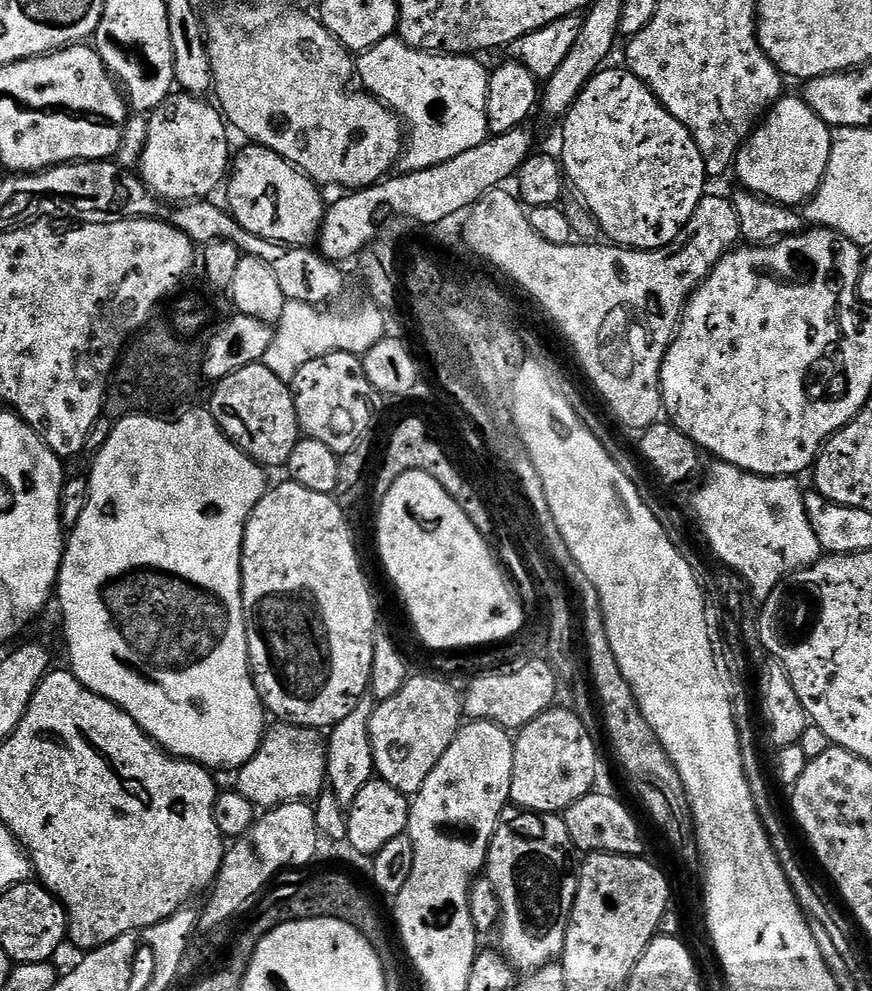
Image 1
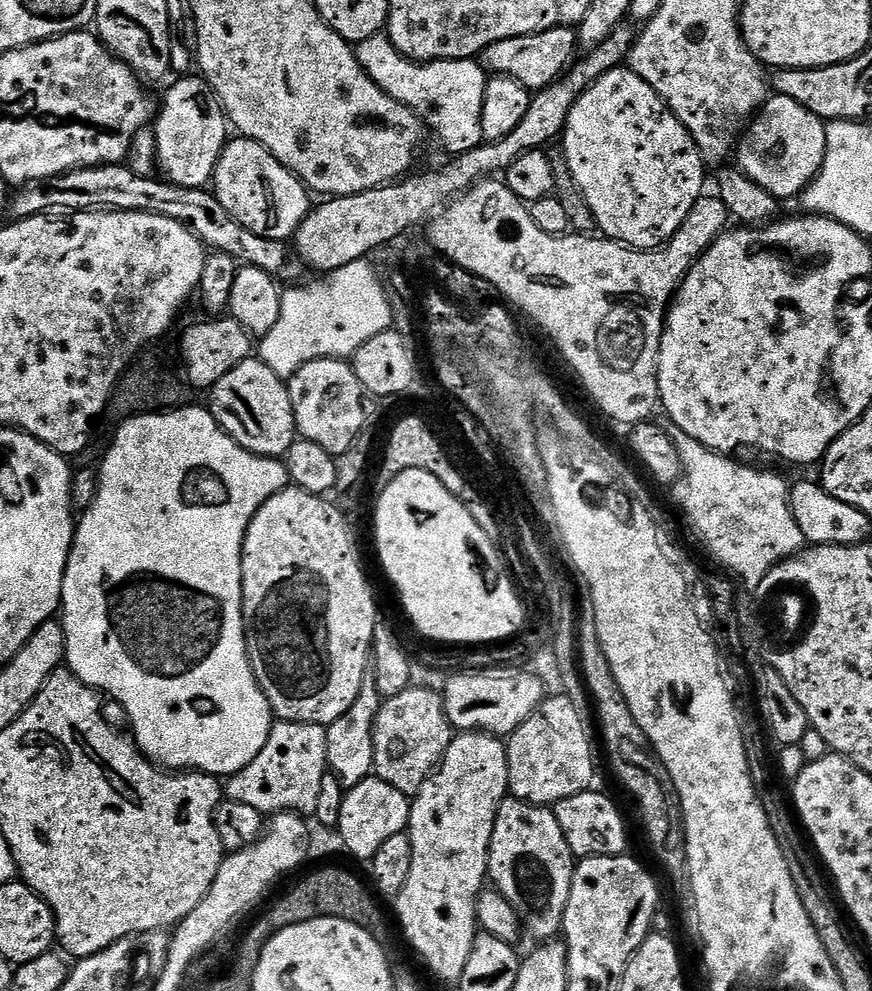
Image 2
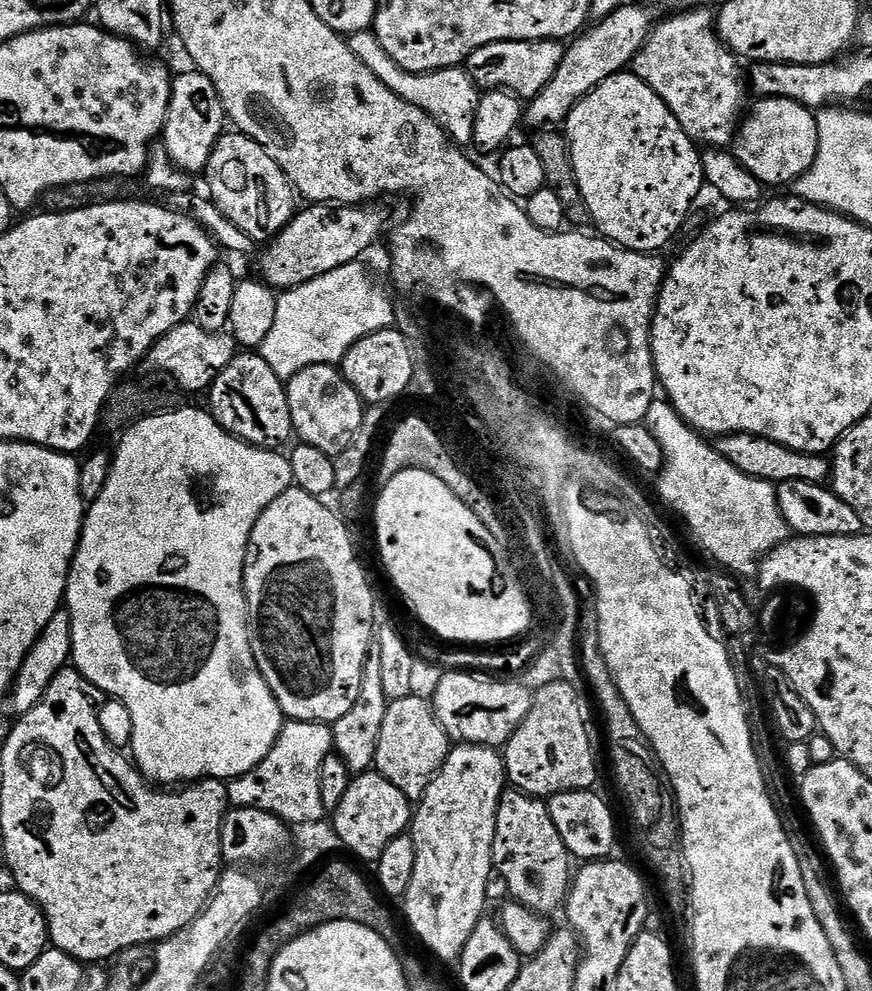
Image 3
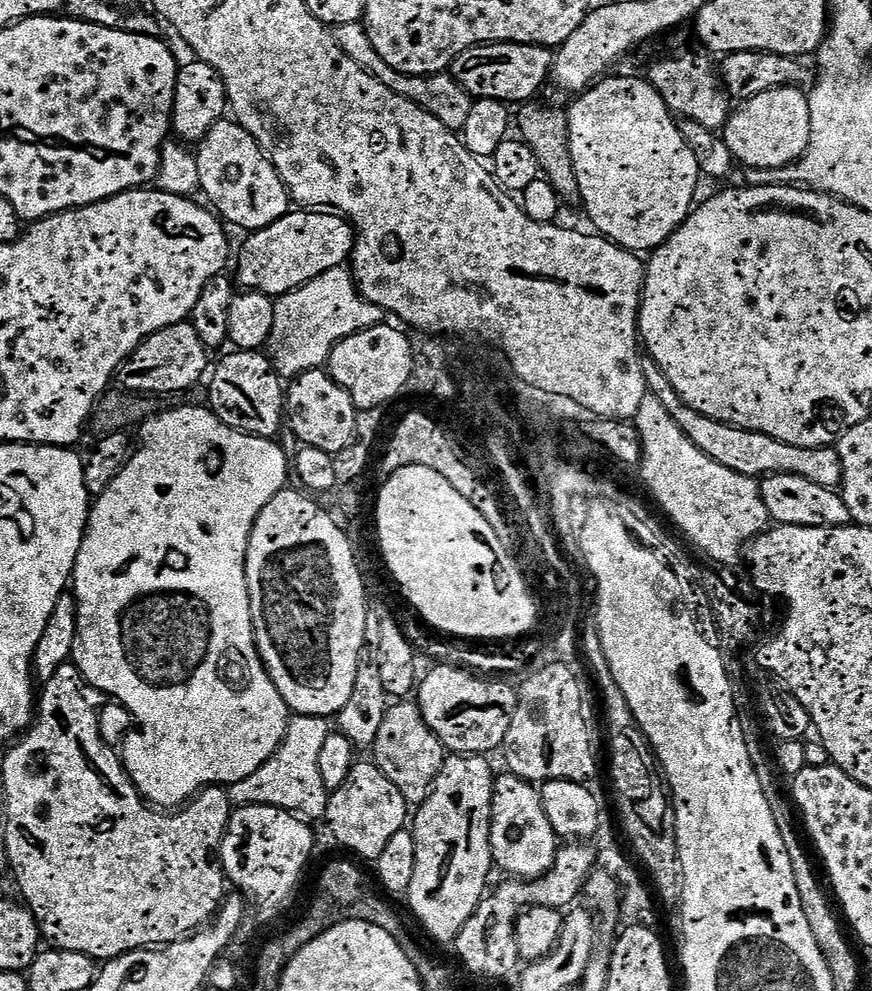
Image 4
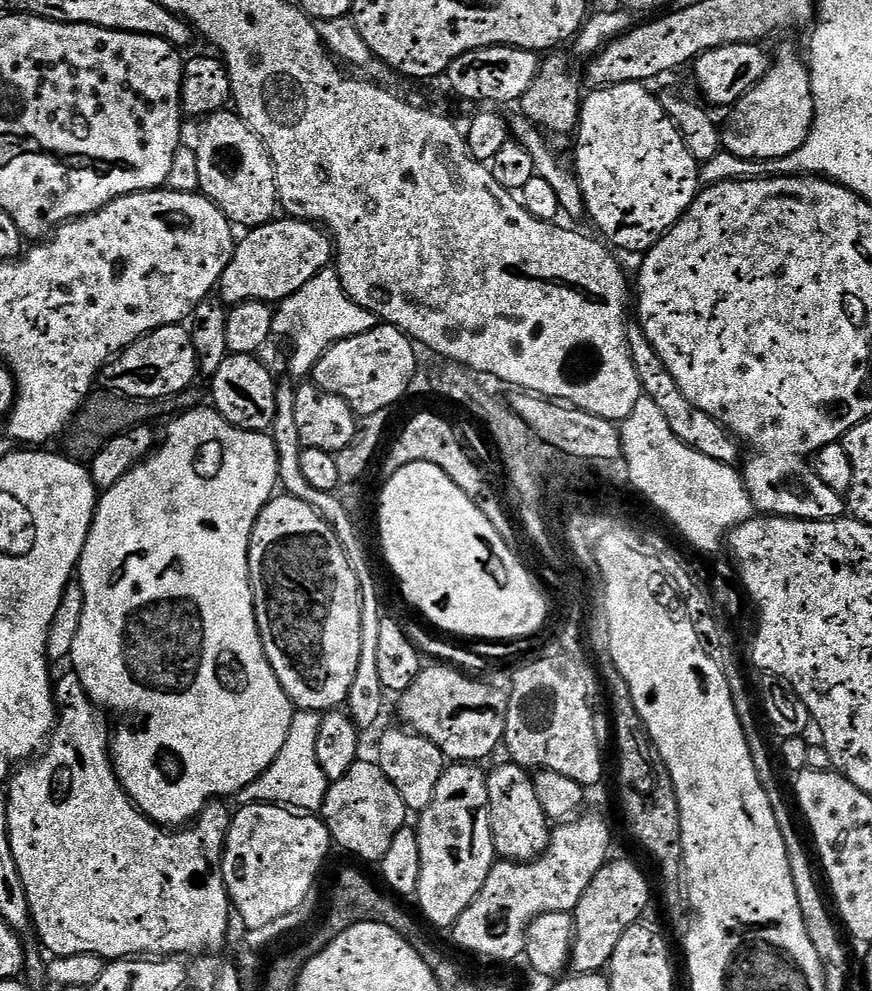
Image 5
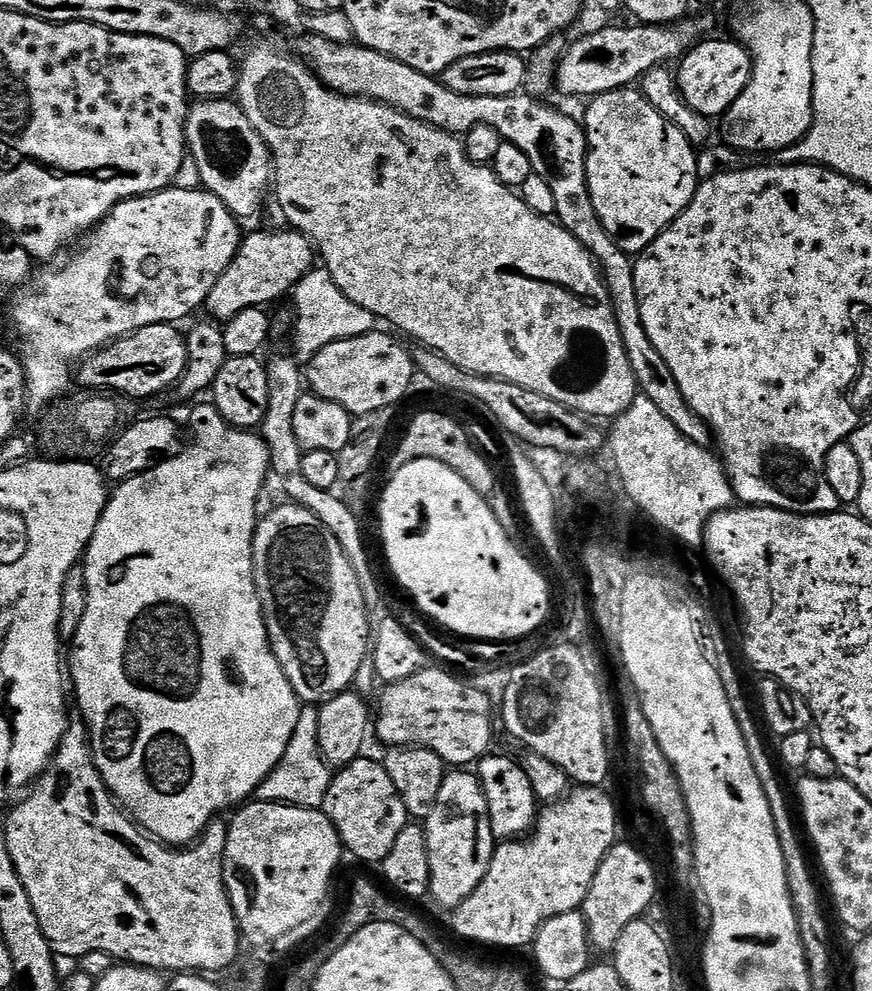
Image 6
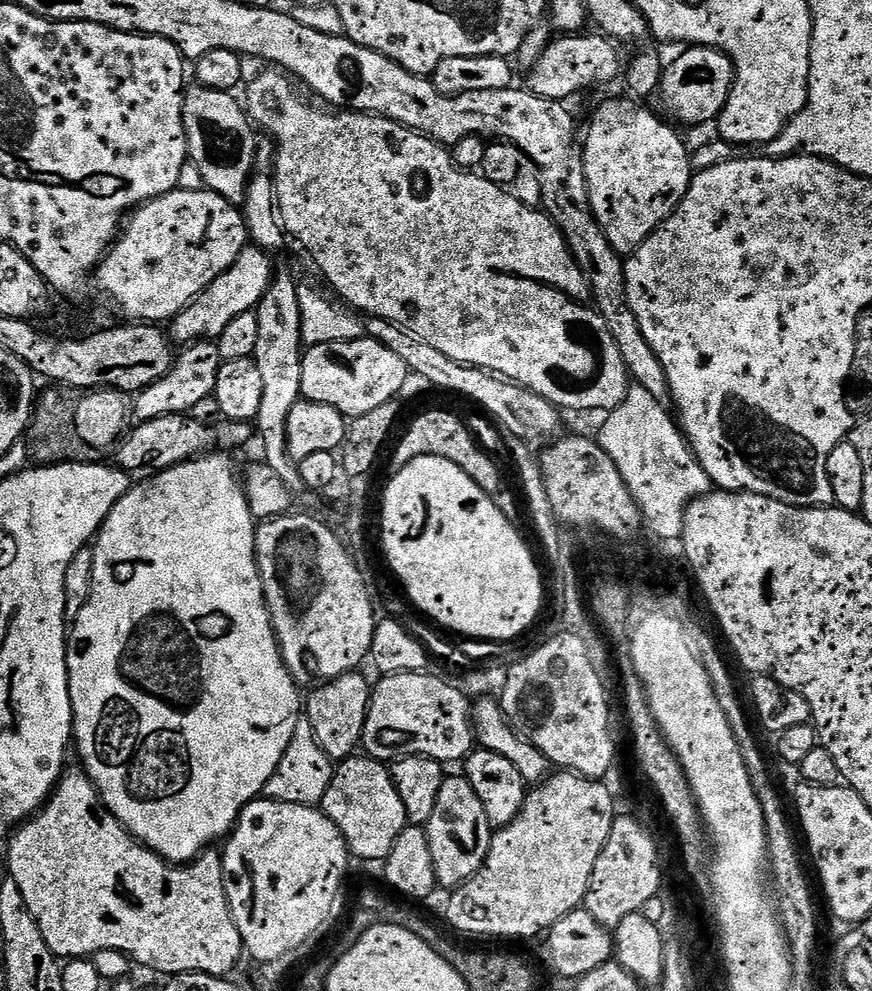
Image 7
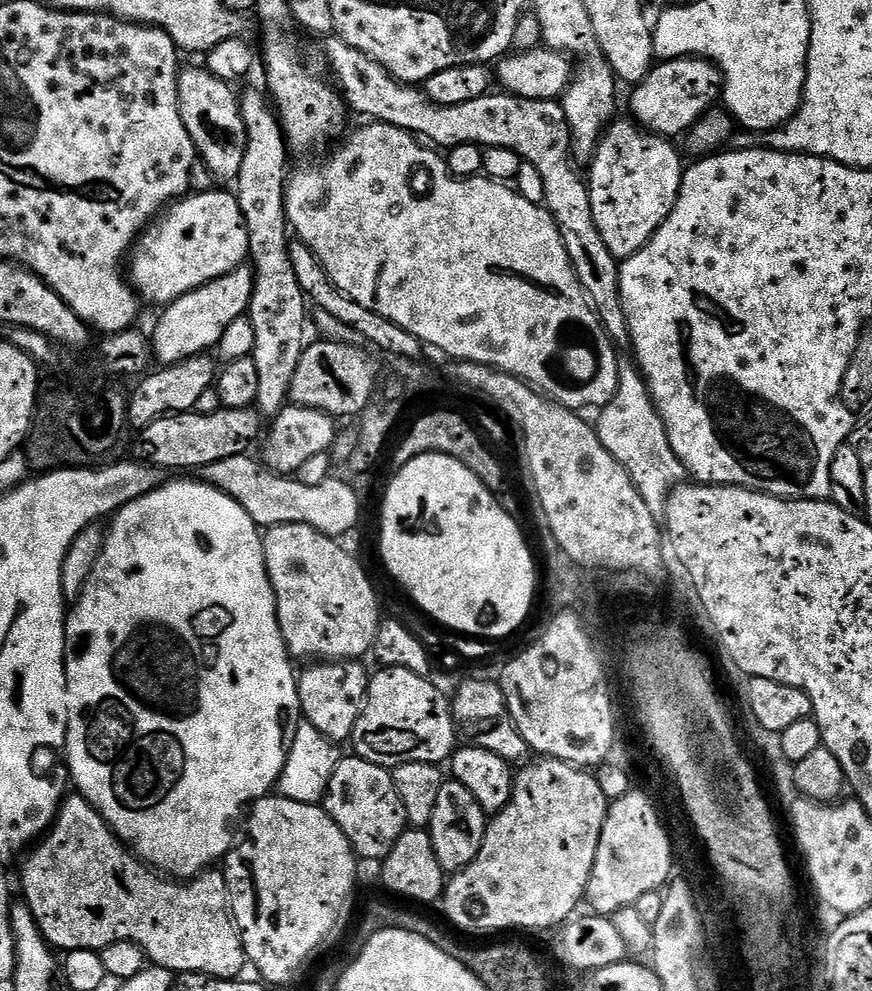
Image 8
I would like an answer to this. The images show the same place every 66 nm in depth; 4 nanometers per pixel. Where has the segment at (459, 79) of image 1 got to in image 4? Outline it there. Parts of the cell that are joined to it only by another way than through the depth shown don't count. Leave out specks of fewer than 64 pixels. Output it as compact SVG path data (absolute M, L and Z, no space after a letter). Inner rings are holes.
M359 23L339 25L335 29L334 35L342 46L344 53L350 58L354 58L354 62L358 62L358 66L362 66L362 70L366 70L374 78L378 78L383 84L390 86L390 90L402 94L407 100L413 100L415 104L422 106L430 114L434 114L434 118L438 118L448 128L453 130L464 129L466 120L470 118L470 110L474 100L464 91L459 82L452 79L451 75L411 76L394 70L394 66L386 66L382 54L378 54L378 50L374 50L368 33L364 31Z

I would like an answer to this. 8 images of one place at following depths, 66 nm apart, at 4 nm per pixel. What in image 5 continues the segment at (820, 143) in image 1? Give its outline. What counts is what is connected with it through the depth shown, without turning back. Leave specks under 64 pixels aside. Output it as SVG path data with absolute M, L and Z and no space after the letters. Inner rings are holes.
M792 52L777 55L760 85L732 105L728 121L722 124L722 144L731 155L743 160L777 160L794 154L804 145L812 129L814 102L812 73L801 60Z

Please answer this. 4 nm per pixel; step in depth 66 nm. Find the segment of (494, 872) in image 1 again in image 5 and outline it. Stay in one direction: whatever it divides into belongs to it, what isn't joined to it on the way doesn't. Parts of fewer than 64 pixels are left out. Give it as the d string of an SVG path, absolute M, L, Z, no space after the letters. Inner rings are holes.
M505 762L497 766L493 772L487 773L488 777L488 812L491 814L490 826L492 837L496 847L497 857L517 862L527 862L541 856L552 841L553 829L550 827L548 815L542 808L542 802L538 800L536 782L533 773L520 765Z

